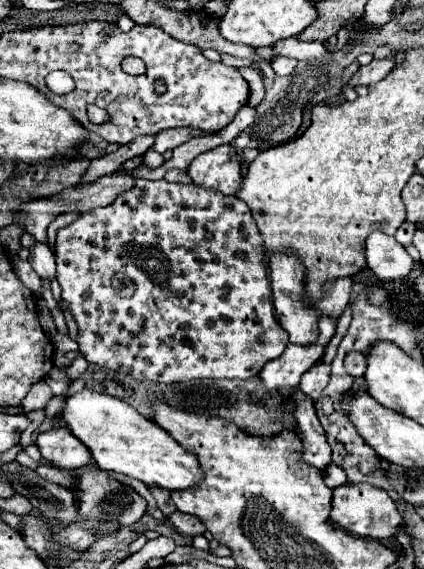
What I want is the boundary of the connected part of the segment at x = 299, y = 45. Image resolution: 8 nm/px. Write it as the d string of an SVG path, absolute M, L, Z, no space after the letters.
M284 39L274 45L278 55L292 57L296 61L308 61L308 59L328 59L328 51L322 43L304 43L300 39Z

